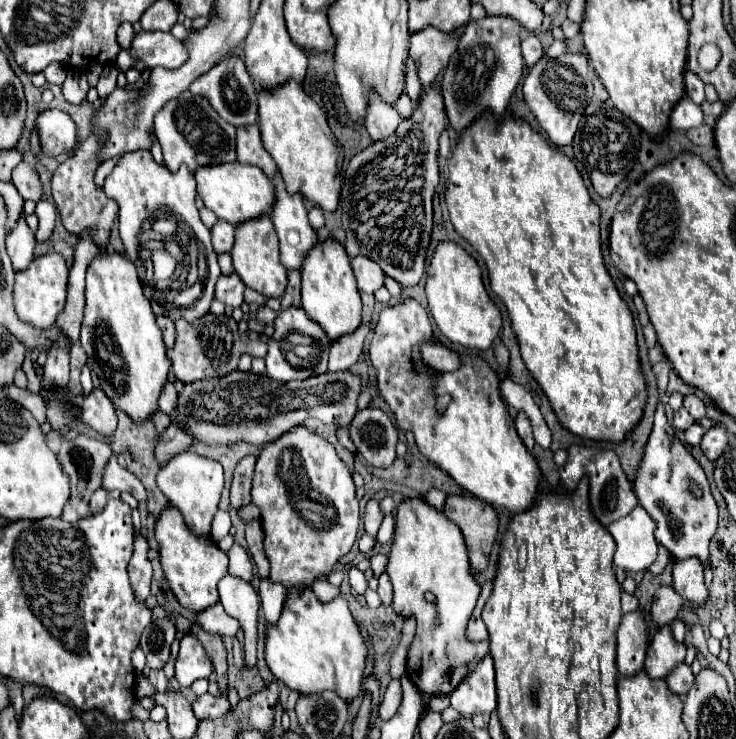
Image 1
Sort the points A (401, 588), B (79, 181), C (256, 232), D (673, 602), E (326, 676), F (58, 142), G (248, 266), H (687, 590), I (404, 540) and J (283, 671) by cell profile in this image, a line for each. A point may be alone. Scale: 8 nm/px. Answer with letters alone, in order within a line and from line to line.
A I
B
C G
D
E J
F
H

